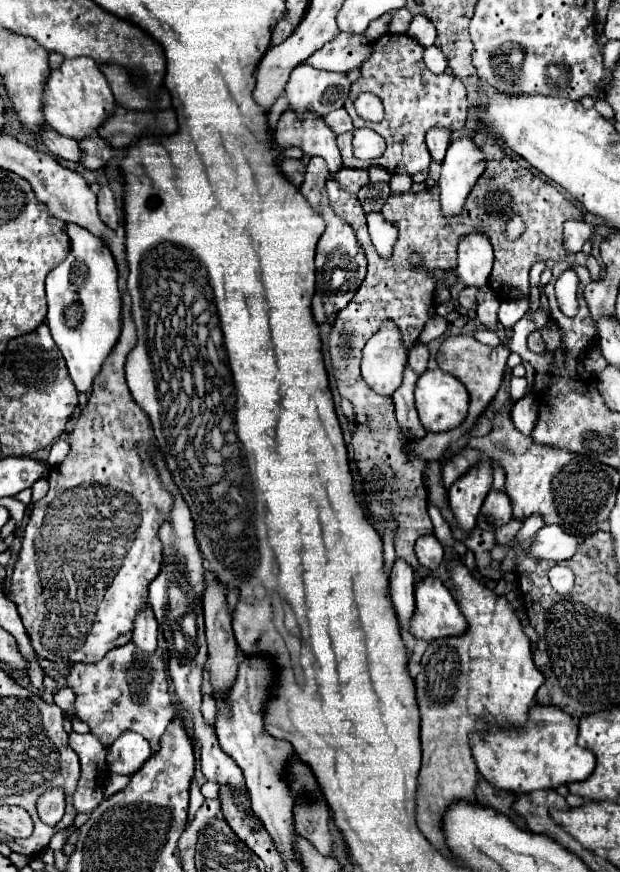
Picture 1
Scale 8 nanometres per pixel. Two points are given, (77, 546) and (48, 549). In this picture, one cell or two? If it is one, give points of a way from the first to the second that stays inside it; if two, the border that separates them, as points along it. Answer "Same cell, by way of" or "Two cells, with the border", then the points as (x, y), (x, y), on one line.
Same cell, by way of (61, 540)

